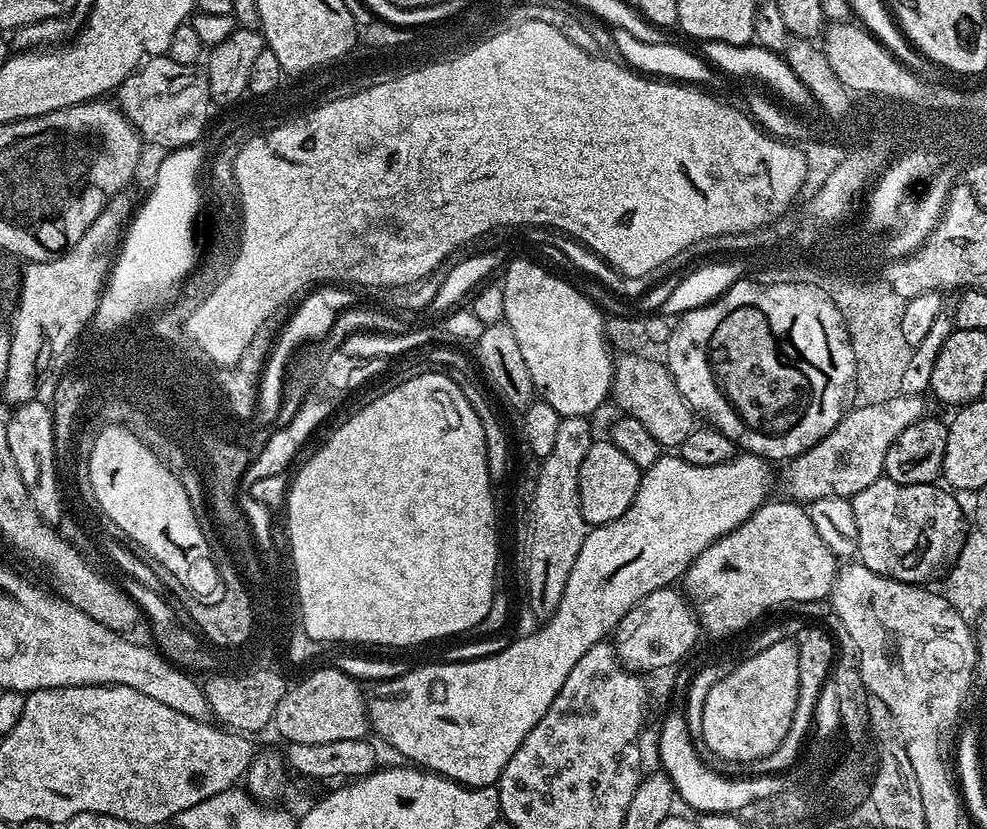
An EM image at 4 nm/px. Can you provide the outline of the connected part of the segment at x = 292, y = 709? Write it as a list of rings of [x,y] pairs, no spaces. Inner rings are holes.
[[[338,667],[320,668],[292,686],[285,691],[276,711],[274,723],[281,741],[288,744],[343,742],[346,738],[362,740],[369,735],[365,693],[360,693],[361,685]]]

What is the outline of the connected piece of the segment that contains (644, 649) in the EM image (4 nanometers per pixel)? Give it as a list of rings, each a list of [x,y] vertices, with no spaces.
[[[669,586],[646,594],[622,618],[614,633],[616,657],[630,672],[645,674],[679,665],[702,636],[700,621],[685,593]]]

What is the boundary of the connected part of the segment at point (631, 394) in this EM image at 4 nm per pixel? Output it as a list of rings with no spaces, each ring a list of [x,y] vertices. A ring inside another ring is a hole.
[[[620,354],[615,357],[612,369],[611,399],[623,415],[638,418],[650,434],[660,444],[661,449],[676,450],[682,442],[686,442],[686,434],[690,434],[694,427],[694,413],[692,407],[684,401],[674,378],[667,367],[648,356],[640,354]]]

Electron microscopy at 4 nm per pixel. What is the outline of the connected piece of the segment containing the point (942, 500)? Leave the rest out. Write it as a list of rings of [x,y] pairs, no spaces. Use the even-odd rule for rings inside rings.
[[[881,478],[860,490],[851,497],[858,529],[859,563],[903,584],[923,585],[928,582],[944,563],[947,565],[958,556],[965,541],[964,512],[955,498],[947,487],[936,482],[899,484]]]

